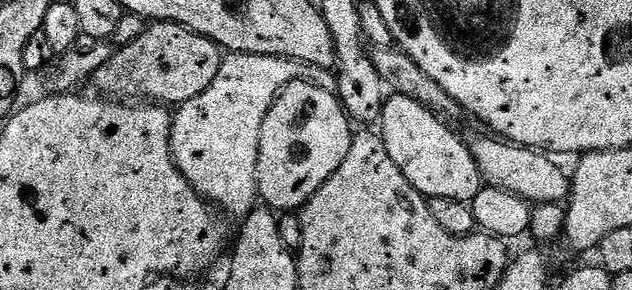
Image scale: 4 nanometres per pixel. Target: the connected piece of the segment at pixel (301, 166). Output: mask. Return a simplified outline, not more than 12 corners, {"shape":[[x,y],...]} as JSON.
{"shape":[[293,82],[260,132],[258,196],[301,211],[344,164],[352,119]]}

